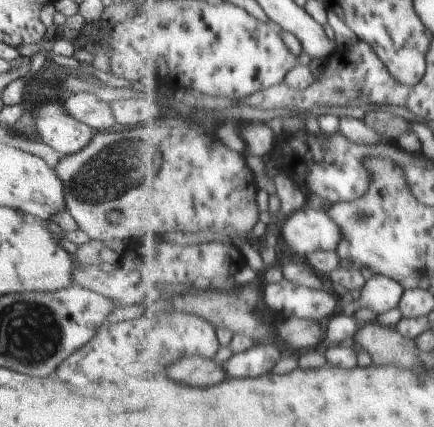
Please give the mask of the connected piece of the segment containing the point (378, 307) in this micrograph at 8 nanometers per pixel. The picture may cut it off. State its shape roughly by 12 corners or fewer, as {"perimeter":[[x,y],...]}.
{"perimeter":[[387,275],[367,280],[361,308],[385,314],[400,306],[405,287]]}

